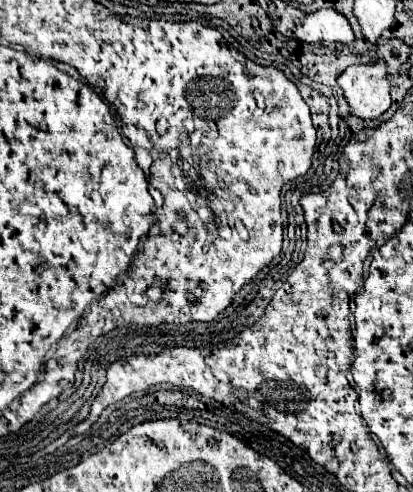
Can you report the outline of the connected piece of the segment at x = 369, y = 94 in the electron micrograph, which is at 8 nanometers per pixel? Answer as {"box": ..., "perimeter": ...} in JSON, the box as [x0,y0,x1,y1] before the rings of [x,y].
{"box":[338,62,392,118],"perimeter":[[[384,62],[370,66],[348,66],[338,76],[338,84],[352,108],[352,114],[356,114],[358,118],[378,118],[392,104]]]}

